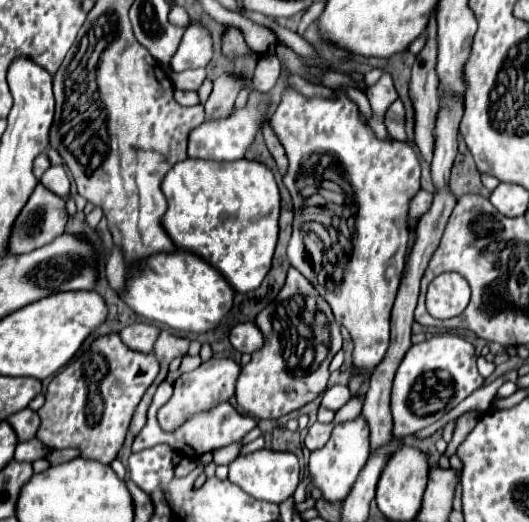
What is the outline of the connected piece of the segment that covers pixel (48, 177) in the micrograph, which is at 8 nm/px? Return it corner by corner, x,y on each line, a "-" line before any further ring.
52,165
40,179
42,185
46,185
52,193
56,193
58,197
64,197
70,191
70,179
66,175
64,165

